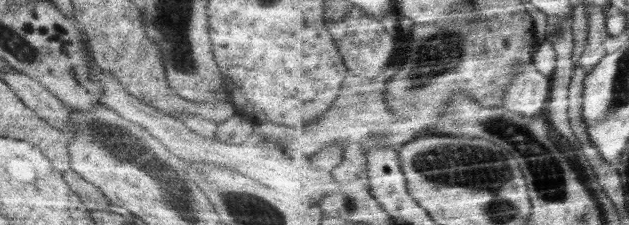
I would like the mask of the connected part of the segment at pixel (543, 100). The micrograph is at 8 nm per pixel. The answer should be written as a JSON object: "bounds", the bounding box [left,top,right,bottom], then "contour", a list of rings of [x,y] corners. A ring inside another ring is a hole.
{"bounds":[504,61,552,117],"contour":[[[531,61],[523,73],[515,75],[511,87],[507,89],[504,107],[527,117],[545,113],[551,102],[551,80],[552,75],[542,74],[537,64]]]}

